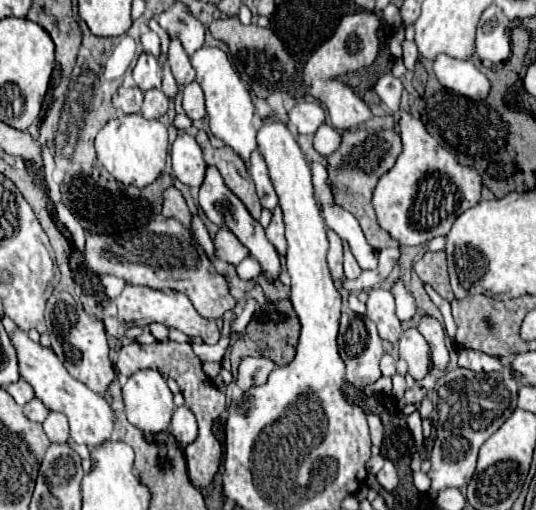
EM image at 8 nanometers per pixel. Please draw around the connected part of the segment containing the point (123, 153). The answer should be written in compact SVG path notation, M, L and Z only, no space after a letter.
M125 114L109 120L95 138L95 150L101 166L119 182L133 186L147 186L155 182L167 160L169 142L167 128L159 120L147 120L141 114Z

